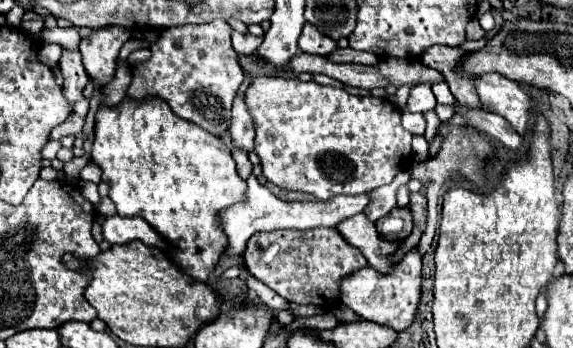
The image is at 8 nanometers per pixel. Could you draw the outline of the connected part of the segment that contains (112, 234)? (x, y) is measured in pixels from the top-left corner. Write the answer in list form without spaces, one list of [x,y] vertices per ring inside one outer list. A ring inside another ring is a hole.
[[[111,216],[103,222],[103,238],[109,244],[125,244],[131,240],[141,240],[149,246],[167,248],[167,244],[161,240],[161,236],[139,216],[123,218],[123,216]]]

